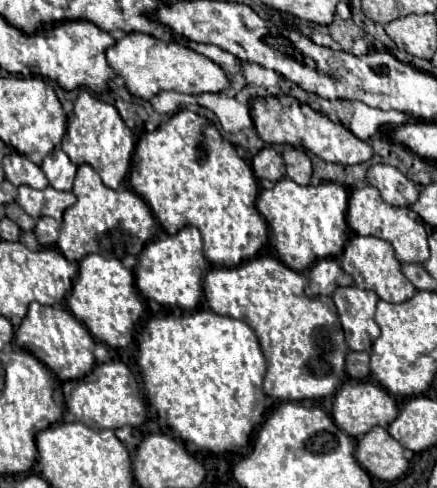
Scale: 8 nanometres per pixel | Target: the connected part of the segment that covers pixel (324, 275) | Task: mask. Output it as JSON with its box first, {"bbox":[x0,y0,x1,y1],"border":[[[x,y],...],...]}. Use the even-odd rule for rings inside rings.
{"bbox":[305,258,353,296],"border":[[[321,258],[313,264],[308,272],[309,284],[305,294],[313,296],[329,296],[335,288],[353,285],[353,278],[346,274],[335,258]]]}

